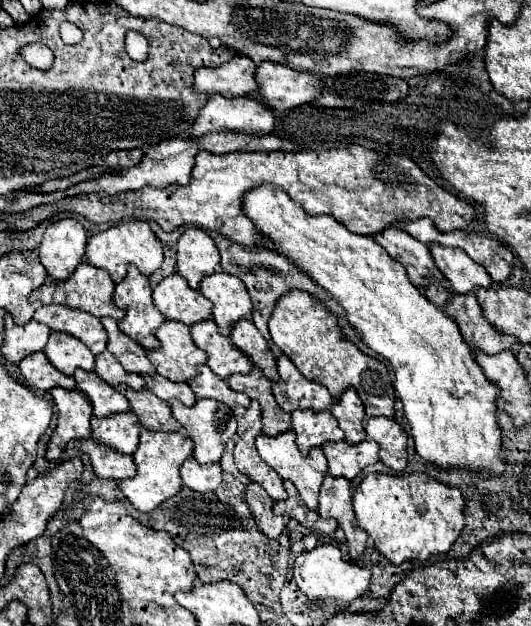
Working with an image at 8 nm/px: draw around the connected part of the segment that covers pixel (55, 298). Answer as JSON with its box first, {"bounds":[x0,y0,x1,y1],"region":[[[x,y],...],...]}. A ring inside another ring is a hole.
{"bounds":[28,262,124,320],"region":[[[82,262],[76,272],[66,280],[66,282],[50,282],[50,284],[44,284],[40,286],[38,290],[30,295],[28,301],[30,303],[35,300],[40,300],[42,304],[62,304],[66,308],[78,308],[78,310],[84,310],[96,318],[102,318],[102,316],[112,316],[114,320],[122,320],[124,318],[124,310],[118,308],[114,302],[112,302],[112,294],[114,294],[114,282],[110,278],[110,274],[102,268],[94,268],[86,262]]]}

